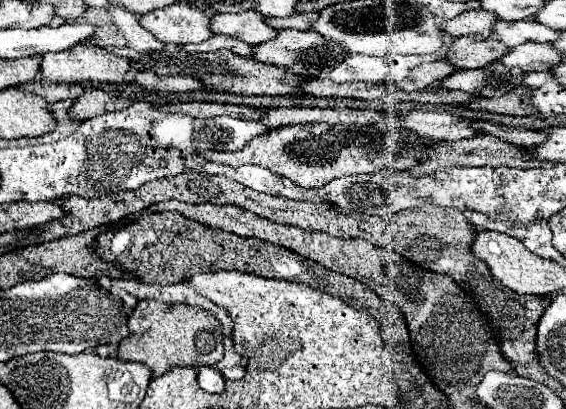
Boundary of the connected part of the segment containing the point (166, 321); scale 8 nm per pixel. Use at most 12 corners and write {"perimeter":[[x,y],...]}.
{"perimeter":[[144,299],[118,359],[154,377],[216,365],[220,321],[186,303]]}

